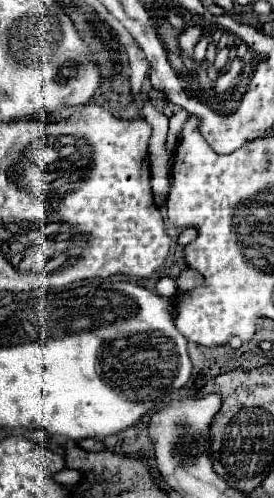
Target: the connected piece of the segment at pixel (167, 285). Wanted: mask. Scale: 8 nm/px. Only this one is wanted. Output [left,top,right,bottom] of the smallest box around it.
[158,277,176,297]

